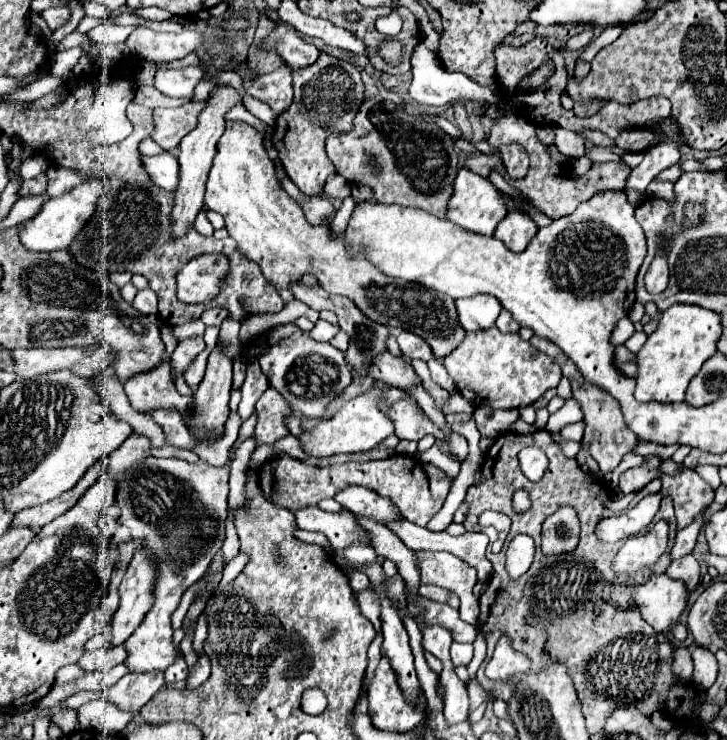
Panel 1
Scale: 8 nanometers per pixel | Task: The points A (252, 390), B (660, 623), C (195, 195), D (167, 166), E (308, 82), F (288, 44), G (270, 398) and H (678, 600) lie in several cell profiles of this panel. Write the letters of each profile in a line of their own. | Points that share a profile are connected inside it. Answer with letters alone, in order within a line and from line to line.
A
B H
C
D
E
F
G

